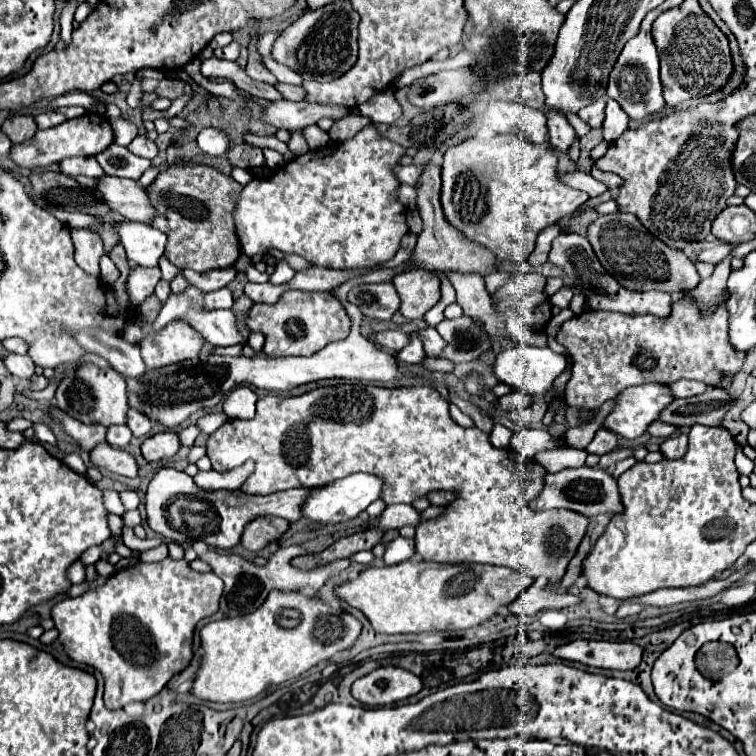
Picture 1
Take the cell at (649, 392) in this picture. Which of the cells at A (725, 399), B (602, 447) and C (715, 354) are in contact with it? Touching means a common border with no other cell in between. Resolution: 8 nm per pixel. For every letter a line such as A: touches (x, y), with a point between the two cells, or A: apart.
A: touches (664, 408)
B: touches (608, 429)
C: touches (640, 384)

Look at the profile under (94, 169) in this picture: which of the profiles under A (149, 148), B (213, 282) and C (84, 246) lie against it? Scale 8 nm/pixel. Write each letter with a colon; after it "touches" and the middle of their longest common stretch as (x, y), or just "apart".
A: apart
B: apart
C: apart

